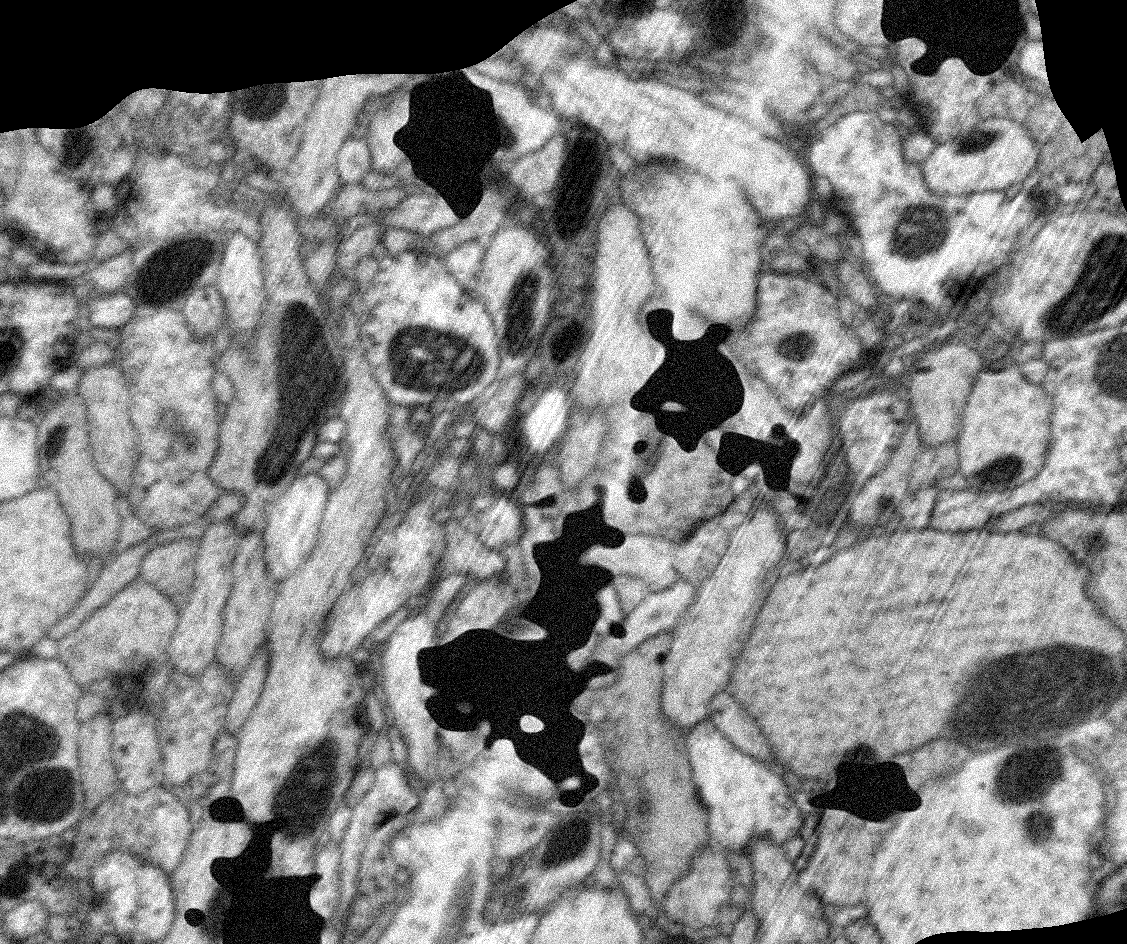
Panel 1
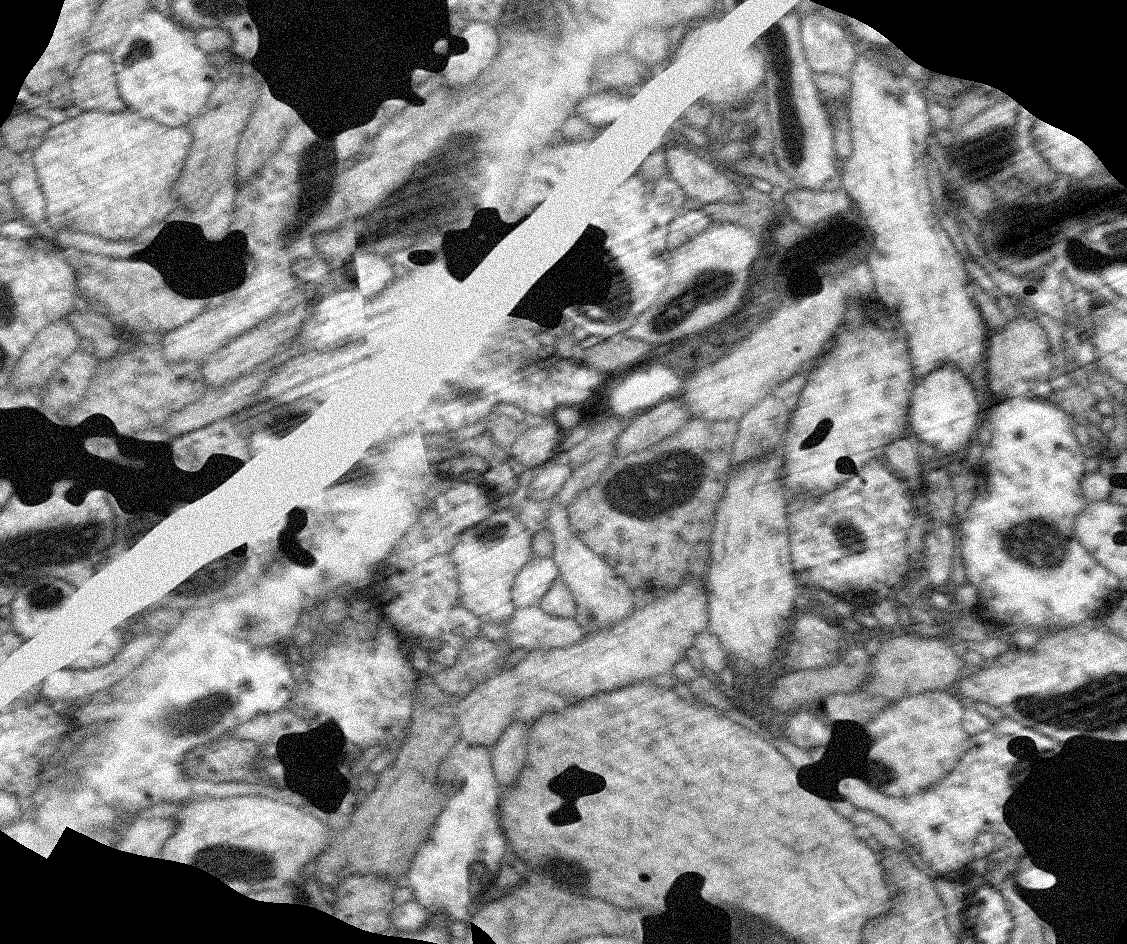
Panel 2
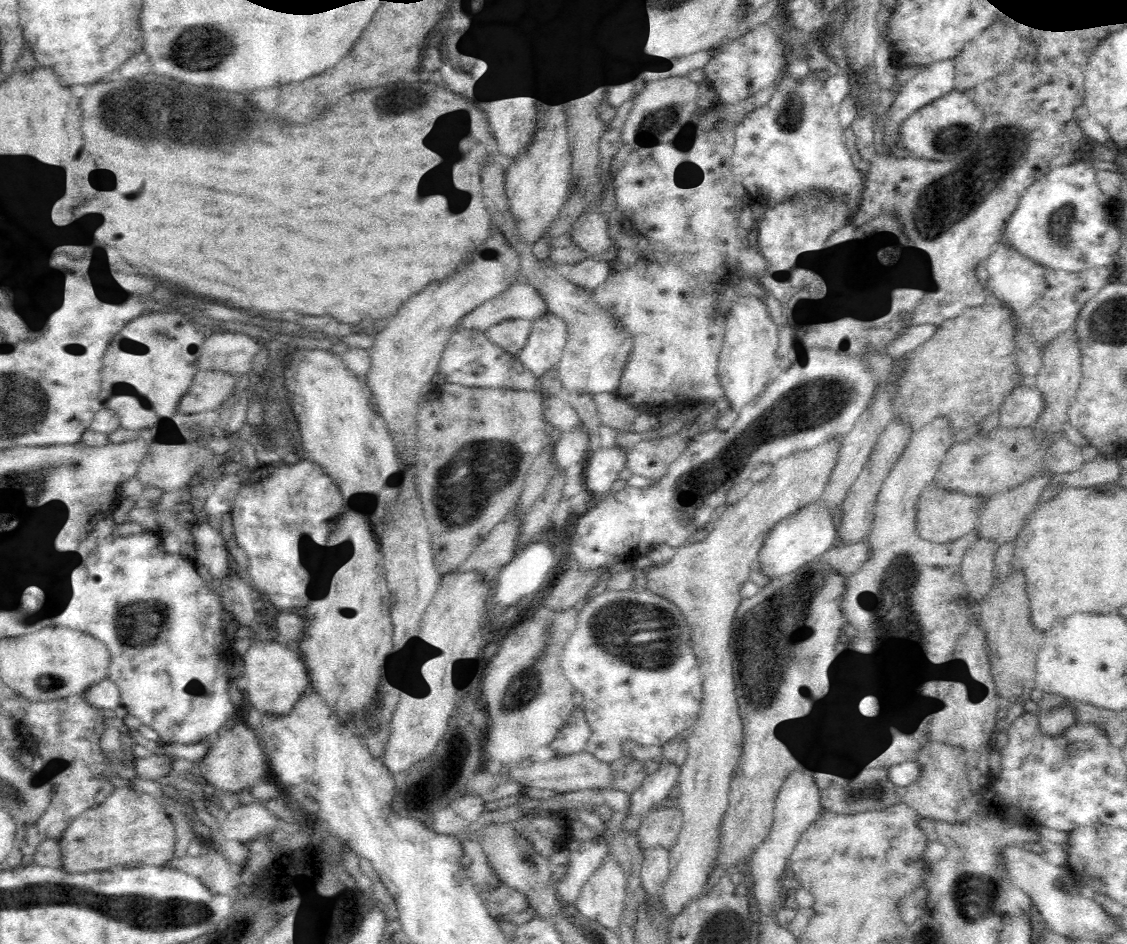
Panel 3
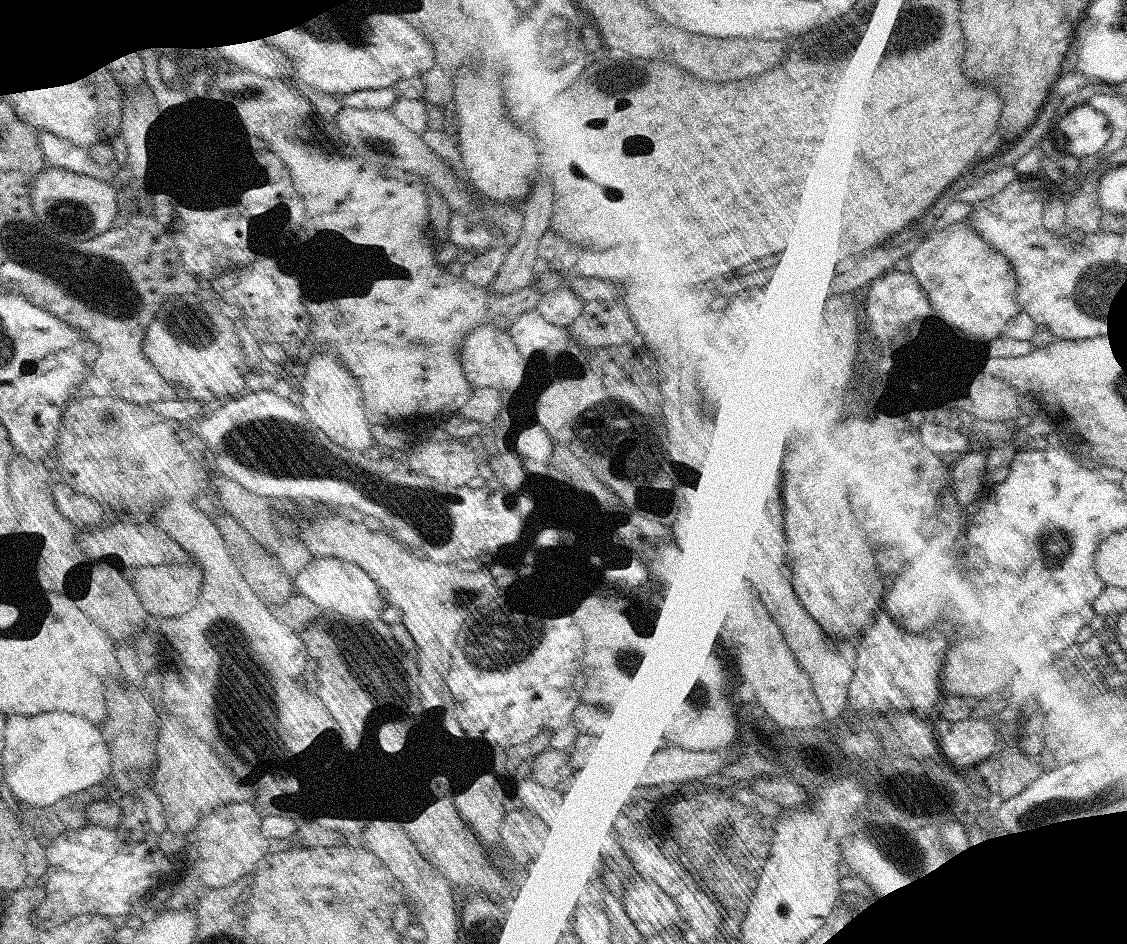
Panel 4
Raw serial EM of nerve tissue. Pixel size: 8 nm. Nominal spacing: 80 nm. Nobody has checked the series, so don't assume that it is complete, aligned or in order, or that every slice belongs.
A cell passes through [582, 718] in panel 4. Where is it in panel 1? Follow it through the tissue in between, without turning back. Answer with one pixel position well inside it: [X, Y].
[463, 264]

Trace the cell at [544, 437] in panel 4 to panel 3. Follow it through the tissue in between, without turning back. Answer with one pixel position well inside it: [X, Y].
[573, 446]

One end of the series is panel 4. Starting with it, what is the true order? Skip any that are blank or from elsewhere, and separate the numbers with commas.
4, 3, 2, 1

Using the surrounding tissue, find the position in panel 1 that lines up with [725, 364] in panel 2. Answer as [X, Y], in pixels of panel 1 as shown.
[595, 327]

